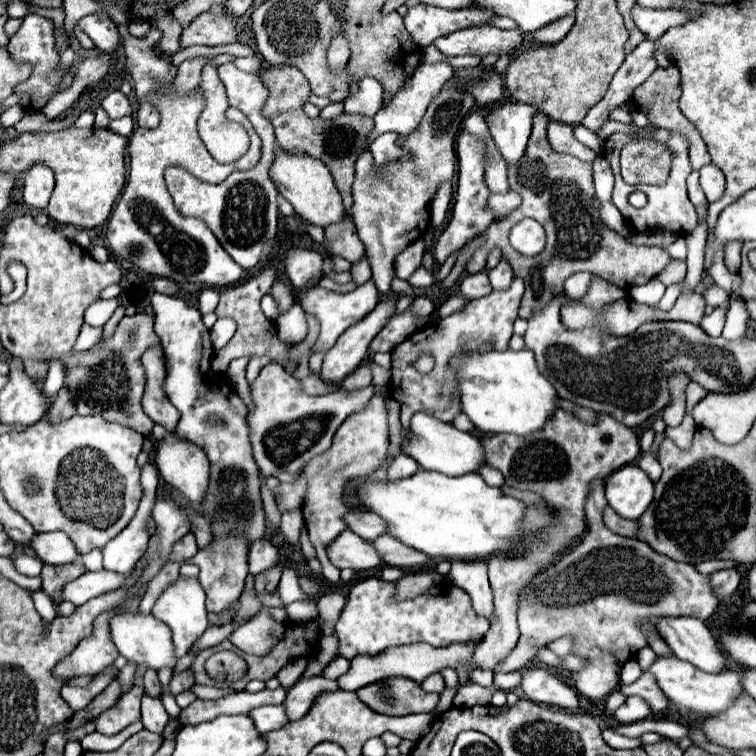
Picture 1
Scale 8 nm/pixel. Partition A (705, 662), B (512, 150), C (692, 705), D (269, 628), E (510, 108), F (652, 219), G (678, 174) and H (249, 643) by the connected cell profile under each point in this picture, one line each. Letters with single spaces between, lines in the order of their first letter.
A
B E
C
D H
F G

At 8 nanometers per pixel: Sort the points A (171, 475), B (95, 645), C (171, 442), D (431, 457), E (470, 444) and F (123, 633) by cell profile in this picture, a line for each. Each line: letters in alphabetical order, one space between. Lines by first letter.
A C
B
D E
F

